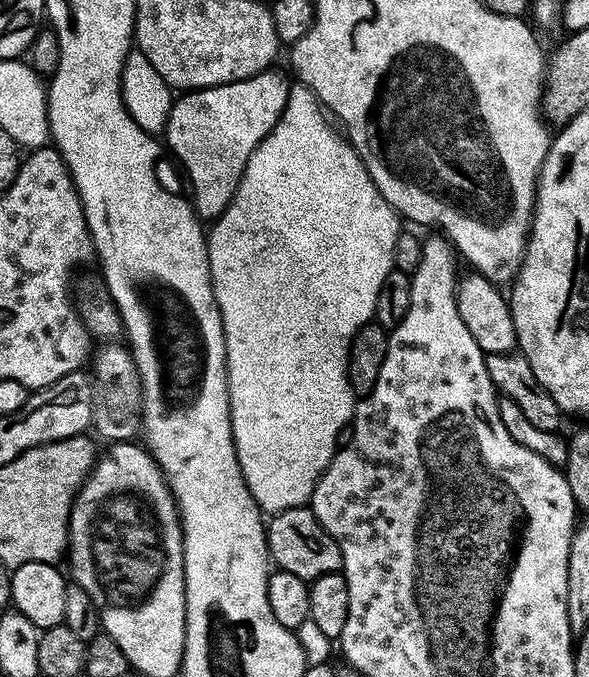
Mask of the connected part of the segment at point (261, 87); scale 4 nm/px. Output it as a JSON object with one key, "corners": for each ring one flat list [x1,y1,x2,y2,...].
{"corners":[[269,70,238,82,189,91,181,95,184,96,181,100,179,97,173,103,172,112,168,116,166,137,168,136,168,144,172,147,173,154,184,163,184,168,192,179,192,192,196,195,194,207,201,217,215,218,226,211,246,170,250,154,254,154,262,138,272,132,276,119,284,113,289,87,289,81,284,81,276,70]]}

